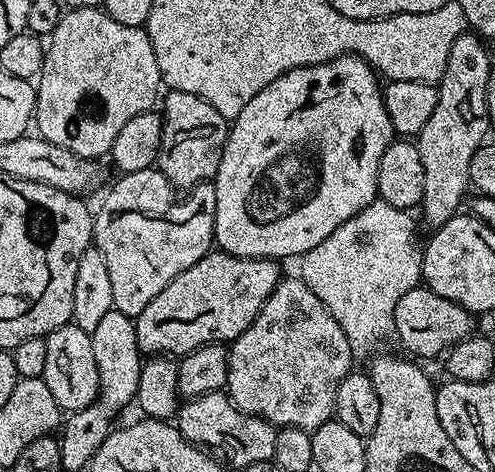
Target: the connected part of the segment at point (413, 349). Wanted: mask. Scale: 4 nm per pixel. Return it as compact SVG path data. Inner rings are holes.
M417 286L398 298L398 310L394 310L394 336L397 341L400 339L404 343L403 351L413 357L440 358L449 348L473 335L472 320L473 313L461 304L450 302L450 298L442 298L442 294L434 294L427 286Z

